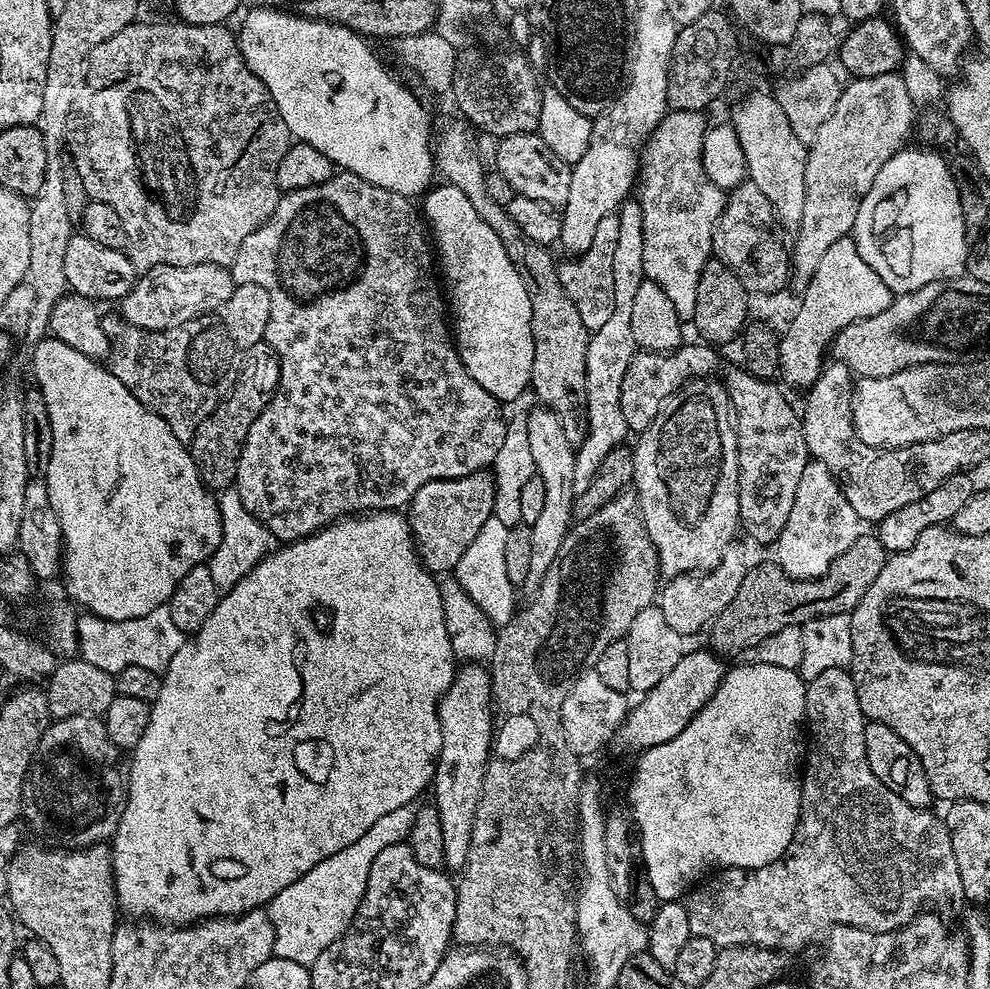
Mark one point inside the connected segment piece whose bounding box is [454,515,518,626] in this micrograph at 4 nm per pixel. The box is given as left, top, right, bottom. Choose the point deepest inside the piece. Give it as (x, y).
(481, 572)

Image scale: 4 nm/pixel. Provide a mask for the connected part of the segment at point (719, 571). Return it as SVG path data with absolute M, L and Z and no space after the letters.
M733 542L726 546L718 566L714 566L709 572L671 577L665 583L668 585L665 588L663 585L658 592L658 607L662 610L662 618L666 618L666 623L678 630L682 637L691 638L695 632L703 633L716 616L722 614L726 606L730 606L730 601L734 599L734 594L738 594L738 586L742 586L742 578L746 578L749 567L750 559L744 553L743 546L740 542Z

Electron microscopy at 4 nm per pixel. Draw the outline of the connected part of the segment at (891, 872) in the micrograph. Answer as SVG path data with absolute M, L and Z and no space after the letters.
M848 668L825 670L818 677L807 681L806 687L806 767L803 769L800 785L800 817L790 846L784 851L784 856L775 860L773 864L761 868L726 868L717 871L711 879L701 883L686 900L693 936L708 938L720 948L737 948L739 944L753 944L755 948L771 948L781 954L800 952L807 944L814 943L816 939L819 941L837 924L865 928L867 932L897 932L921 915L923 908L920 907L923 904L940 904L943 900L952 900L955 896L961 895L958 864L943 819L939 815L936 817L928 808L915 808L910 806L910 802L902 802L902 798L898 798L894 790L890 790L881 780L874 778L874 770L870 770L870 762L866 762L866 717L858 702L858 690L851 671Z

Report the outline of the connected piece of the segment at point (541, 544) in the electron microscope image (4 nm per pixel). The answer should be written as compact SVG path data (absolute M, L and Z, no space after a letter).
M536 406L532 413L527 413L526 435L530 442L530 458L534 458L536 467L535 479L546 486L542 514L538 514L537 520L530 526L530 574L526 574L523 583L525 589L535 590L540 587L542 578L546 578L546 570L554 566L554 558L558 558L558 550L562 550L562 542L574 523L574 505L578 495L574 490L576 448L570 438L566 438L566 430L562 430L558 414L543 406Z

